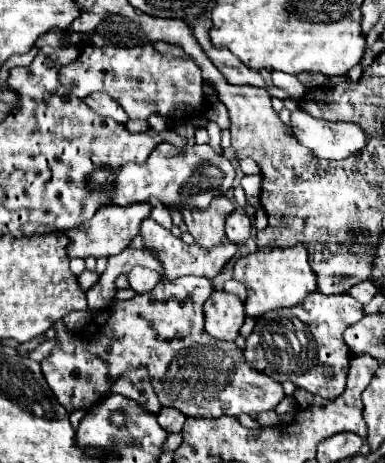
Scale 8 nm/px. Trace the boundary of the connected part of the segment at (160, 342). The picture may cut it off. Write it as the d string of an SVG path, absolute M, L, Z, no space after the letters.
M183 277L175 283L167 283L161 279L153 291L135 295L129 301L115 303L115 307L107 307L101 313L97 313L93 317L93 323L85 327L85 331L81 333L71 333L65 329L61 321L57 321L55 329L59 345L45 361L41 361L41 367L59 403L69 413L77 409L89 409L91 403L95 403L95 399L105 397L111 381L123 375L123 371L127 371L131 365L149 365L151 383L161 405L175 407L187 417L239 417L241 413L259 415L265 411L273 411L277 403L285 397L281 383L275 383L271 377L251 369L243 359L243 351L235 343L211 339L211 335L203 331L203 303L207 295L211 295L211 291L211 281L203 277Z

